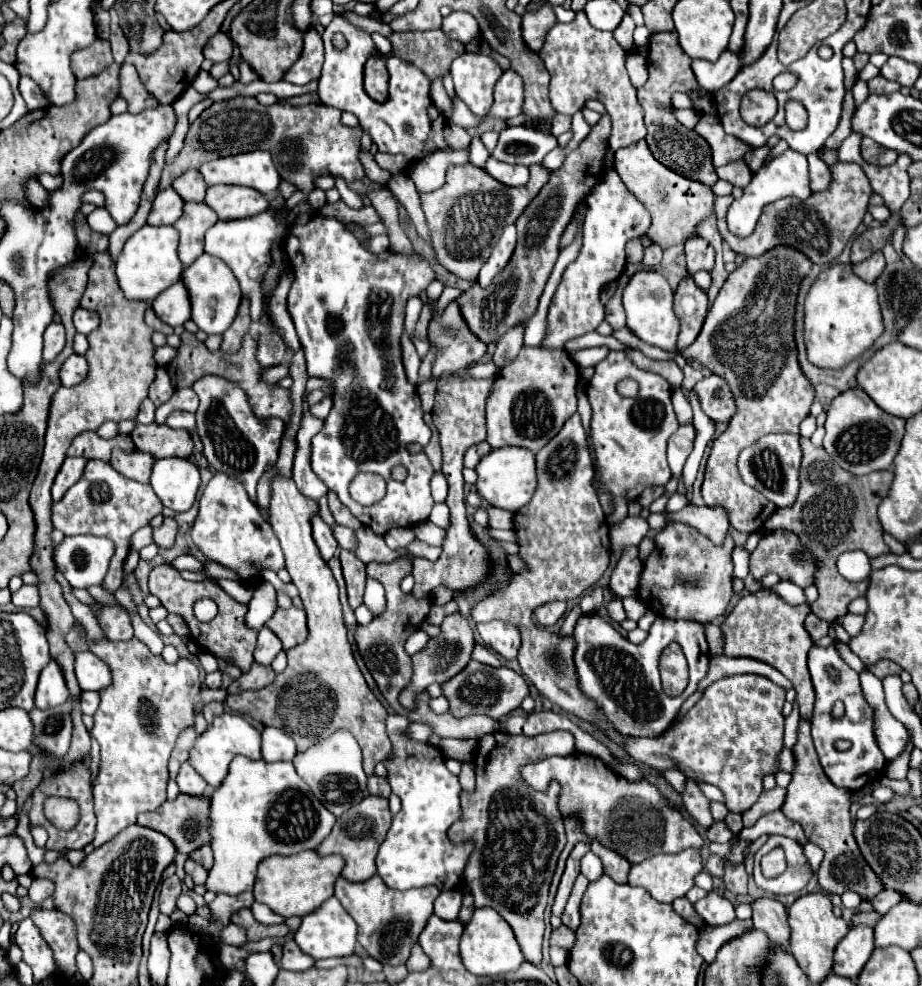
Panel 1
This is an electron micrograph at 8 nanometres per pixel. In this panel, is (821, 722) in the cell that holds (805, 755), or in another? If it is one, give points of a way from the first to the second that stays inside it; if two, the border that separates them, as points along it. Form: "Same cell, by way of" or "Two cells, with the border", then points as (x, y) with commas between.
Two cells, with the border (810, 719), (811, 736), (823, 772), (836, 787), (849, 789), (854, 793)

